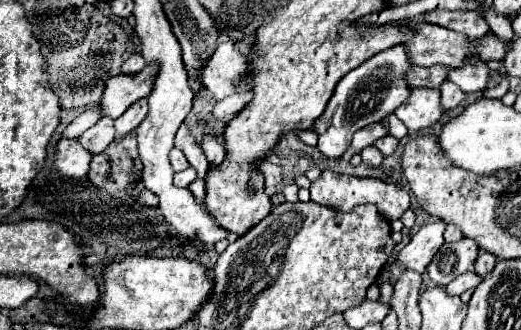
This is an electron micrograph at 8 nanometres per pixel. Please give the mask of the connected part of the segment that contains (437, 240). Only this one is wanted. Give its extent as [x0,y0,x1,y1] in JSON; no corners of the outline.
[397,221,445,273]

